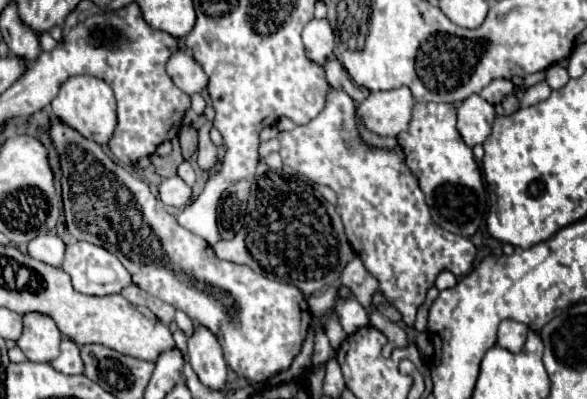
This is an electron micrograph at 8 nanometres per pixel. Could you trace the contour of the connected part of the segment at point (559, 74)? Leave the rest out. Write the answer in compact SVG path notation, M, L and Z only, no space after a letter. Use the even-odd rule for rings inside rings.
M552 64L552 66L546 70L546 82L548 82L548 86L550 86L552 90L562 88L568 80L570 80L570 76L568 76L566 68L562 68L562 66L558 66L558 64Z

